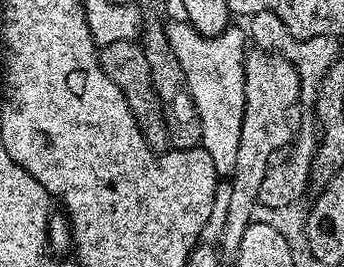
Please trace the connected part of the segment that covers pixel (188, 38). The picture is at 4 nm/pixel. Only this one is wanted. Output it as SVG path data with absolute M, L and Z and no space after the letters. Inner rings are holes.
M186 20L174 22L165 27L166 38L176 52L176 60L180 60L180 68L184 68L184 76L188 80L188 92L192 92L192 100L196 104L196 112L202 121L201 149L212 156L212 164L216 164L219 176L229 176L234 172L236 152L240 144L240 128L244 120L244 66L248 45L246 34L240 27L230 24L214 37L202 35L196 27Z

